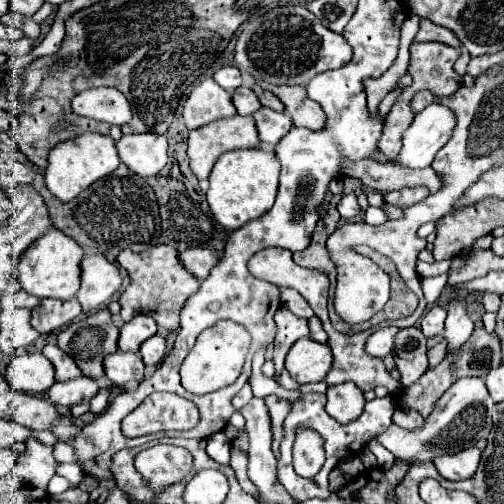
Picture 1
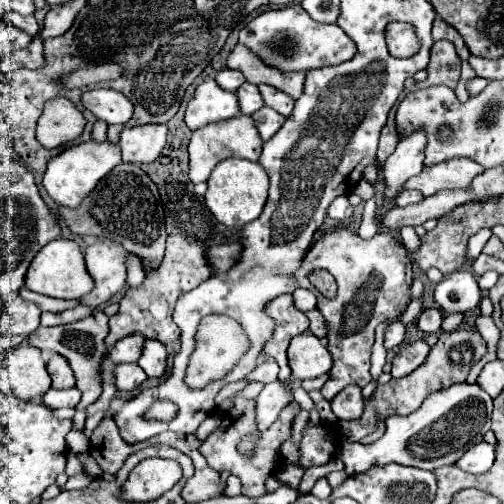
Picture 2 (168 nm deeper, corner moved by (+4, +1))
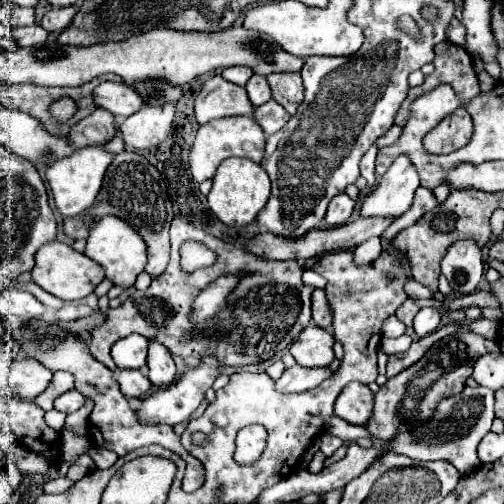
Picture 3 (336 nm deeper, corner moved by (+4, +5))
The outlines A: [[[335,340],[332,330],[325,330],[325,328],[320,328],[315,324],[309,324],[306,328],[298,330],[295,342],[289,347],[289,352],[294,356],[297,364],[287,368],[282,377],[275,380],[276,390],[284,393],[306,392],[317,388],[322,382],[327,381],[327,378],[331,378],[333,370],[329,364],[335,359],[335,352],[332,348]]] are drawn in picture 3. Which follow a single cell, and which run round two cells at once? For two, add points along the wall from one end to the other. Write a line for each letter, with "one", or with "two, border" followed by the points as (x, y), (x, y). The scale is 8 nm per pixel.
A: two, border (297, 362), (299, 365), (306, 367), (328, 366)

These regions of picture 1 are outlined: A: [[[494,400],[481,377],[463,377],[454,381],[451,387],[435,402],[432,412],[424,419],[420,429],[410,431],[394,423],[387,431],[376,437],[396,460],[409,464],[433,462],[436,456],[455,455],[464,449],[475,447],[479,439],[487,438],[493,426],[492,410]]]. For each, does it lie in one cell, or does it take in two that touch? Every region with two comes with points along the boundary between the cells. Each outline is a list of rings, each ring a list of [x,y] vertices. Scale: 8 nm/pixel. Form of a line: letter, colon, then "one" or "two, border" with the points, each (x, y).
A: one

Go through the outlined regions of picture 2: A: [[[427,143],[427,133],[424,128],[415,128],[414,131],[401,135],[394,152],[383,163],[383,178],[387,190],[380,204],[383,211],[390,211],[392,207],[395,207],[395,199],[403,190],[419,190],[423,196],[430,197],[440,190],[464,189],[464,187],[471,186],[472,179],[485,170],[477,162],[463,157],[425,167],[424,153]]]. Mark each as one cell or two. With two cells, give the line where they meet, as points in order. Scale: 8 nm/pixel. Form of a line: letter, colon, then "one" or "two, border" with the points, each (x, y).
A: two, border (425, 167), (410, 177), (402, 185), (403, 189)

